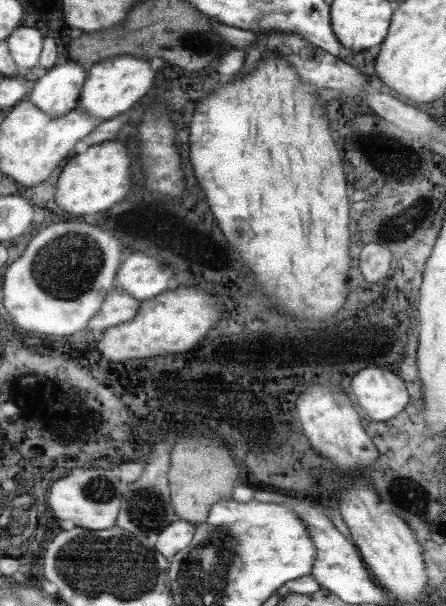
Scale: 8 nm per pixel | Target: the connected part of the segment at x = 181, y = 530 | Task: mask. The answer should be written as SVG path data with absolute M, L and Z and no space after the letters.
M184 519L174 521L172 525L169 525L164 531L159 533L159 538L155 543L156 549L164 557L172 559L178 551L182 551L182 549L192 543L195 526L194 523L184 521Z

